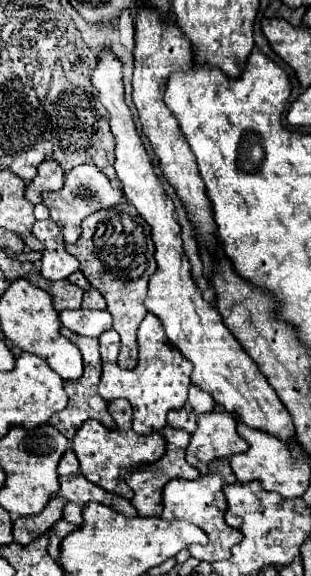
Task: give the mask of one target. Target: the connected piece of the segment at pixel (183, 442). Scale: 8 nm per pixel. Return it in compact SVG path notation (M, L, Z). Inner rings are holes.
M165 426L161 430L161 434L165 436L165 442L167 442L167 452L165 456L159 460L159 462L153 462L151 466L143 466L143 468L137 468L131 478L127 480L129 488L135 492L131 504L137 508L139 516L161 516L163 512L163 506L161 506L161 500L163 500L163 486L173 480L173 478L191 478L191 480L197 480L201 474L197 468L189 466L185 462L185 448L189 444L189 438L191 434L187 430L175 430L171 426Z

